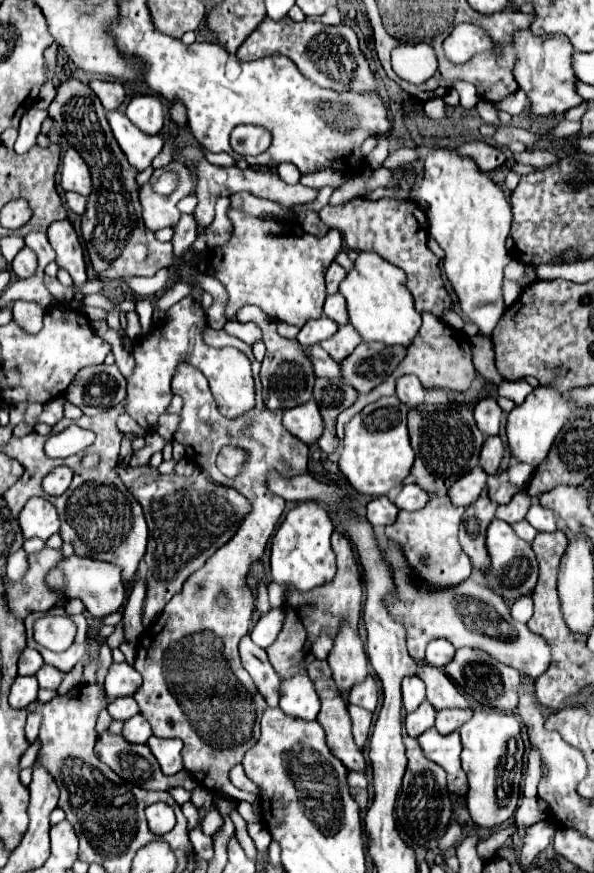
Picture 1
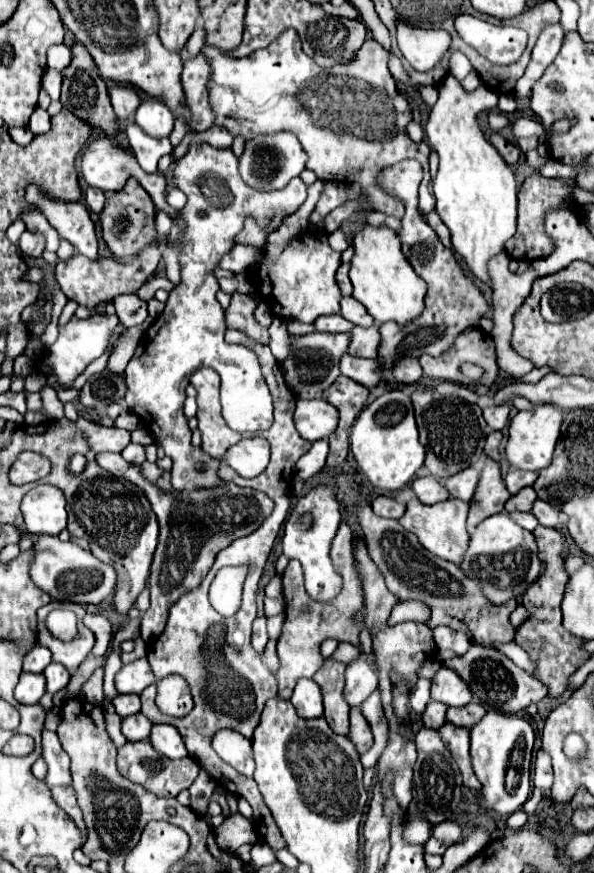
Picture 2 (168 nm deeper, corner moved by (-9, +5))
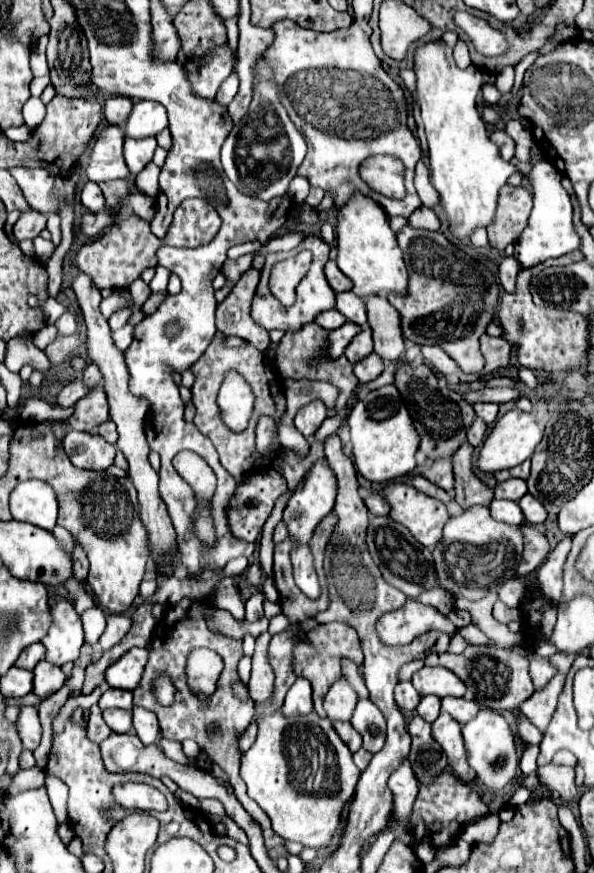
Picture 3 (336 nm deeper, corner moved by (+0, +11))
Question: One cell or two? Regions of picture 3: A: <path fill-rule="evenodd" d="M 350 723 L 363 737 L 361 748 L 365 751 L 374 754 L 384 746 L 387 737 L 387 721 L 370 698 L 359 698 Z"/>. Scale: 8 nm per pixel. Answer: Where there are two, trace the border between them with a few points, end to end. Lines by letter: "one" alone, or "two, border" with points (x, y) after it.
A: one

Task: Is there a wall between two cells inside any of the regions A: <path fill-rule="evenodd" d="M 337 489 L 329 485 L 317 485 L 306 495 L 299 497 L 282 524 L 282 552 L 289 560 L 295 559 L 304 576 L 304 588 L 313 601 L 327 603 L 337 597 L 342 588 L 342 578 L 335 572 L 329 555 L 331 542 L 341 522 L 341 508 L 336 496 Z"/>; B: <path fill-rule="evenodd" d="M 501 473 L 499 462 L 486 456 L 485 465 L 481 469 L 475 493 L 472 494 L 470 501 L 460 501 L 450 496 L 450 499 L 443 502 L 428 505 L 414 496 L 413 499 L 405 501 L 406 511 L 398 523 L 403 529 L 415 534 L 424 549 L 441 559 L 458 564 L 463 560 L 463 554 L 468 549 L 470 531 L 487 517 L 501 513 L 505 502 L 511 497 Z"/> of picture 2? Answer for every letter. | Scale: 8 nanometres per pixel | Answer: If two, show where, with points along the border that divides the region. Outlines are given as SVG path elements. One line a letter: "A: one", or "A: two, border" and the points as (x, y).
A: one
B: two, border (468, 502), (465, 527), (469, 532)

